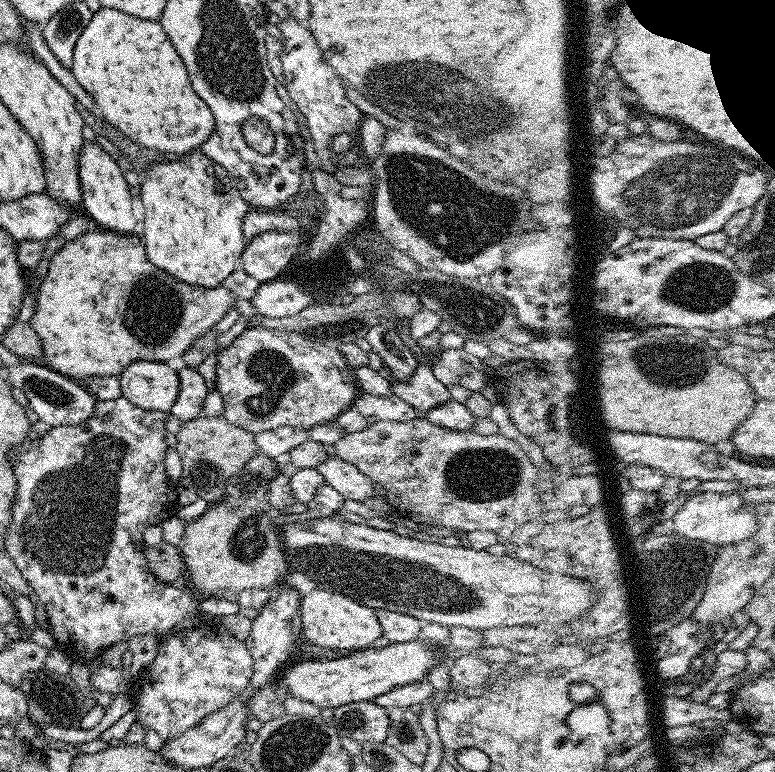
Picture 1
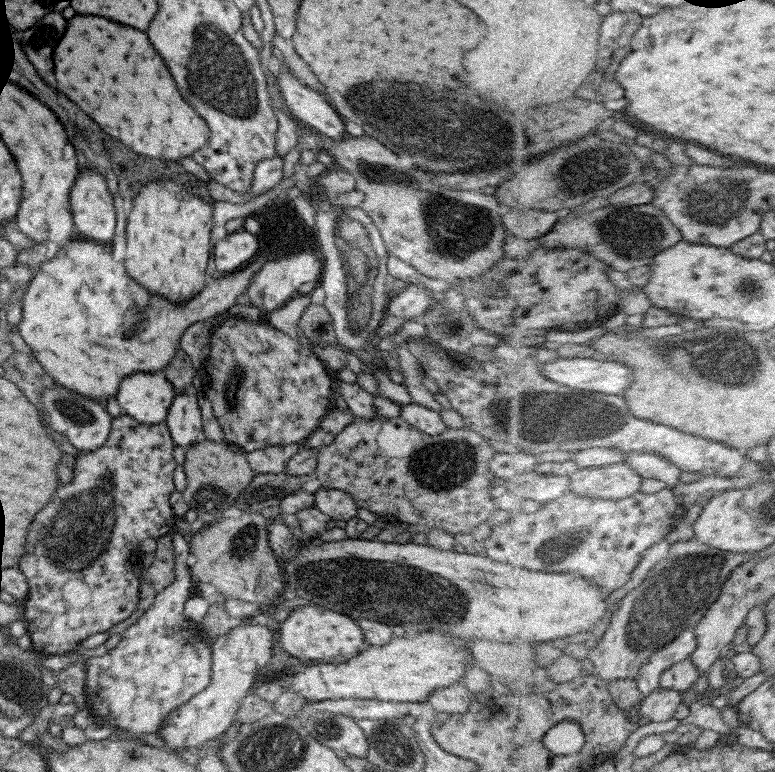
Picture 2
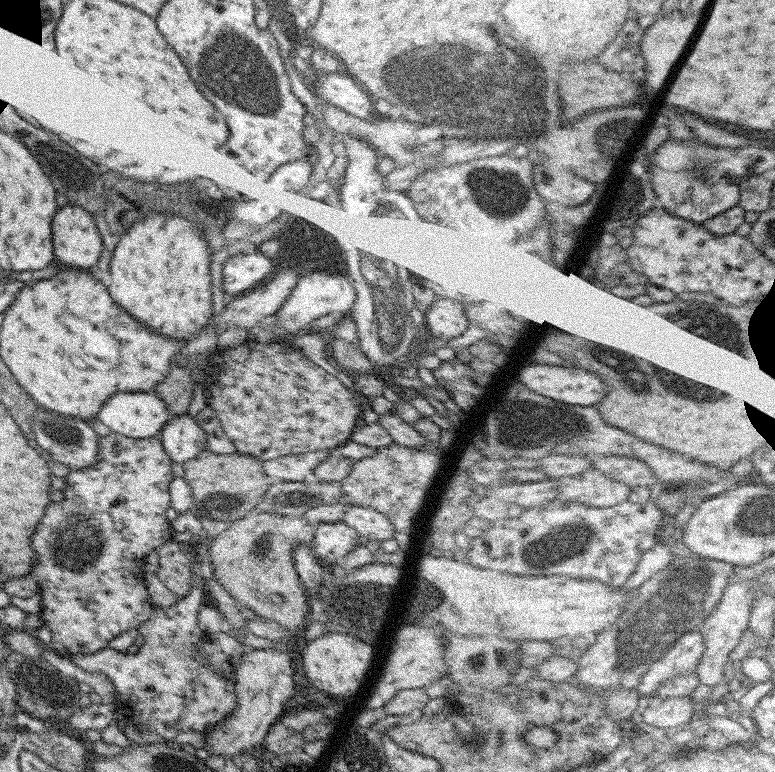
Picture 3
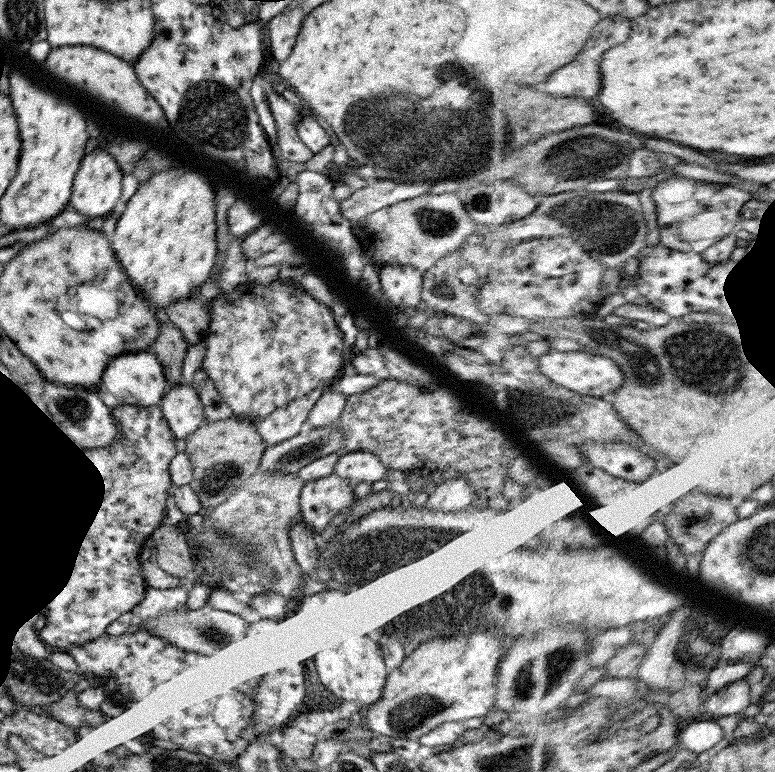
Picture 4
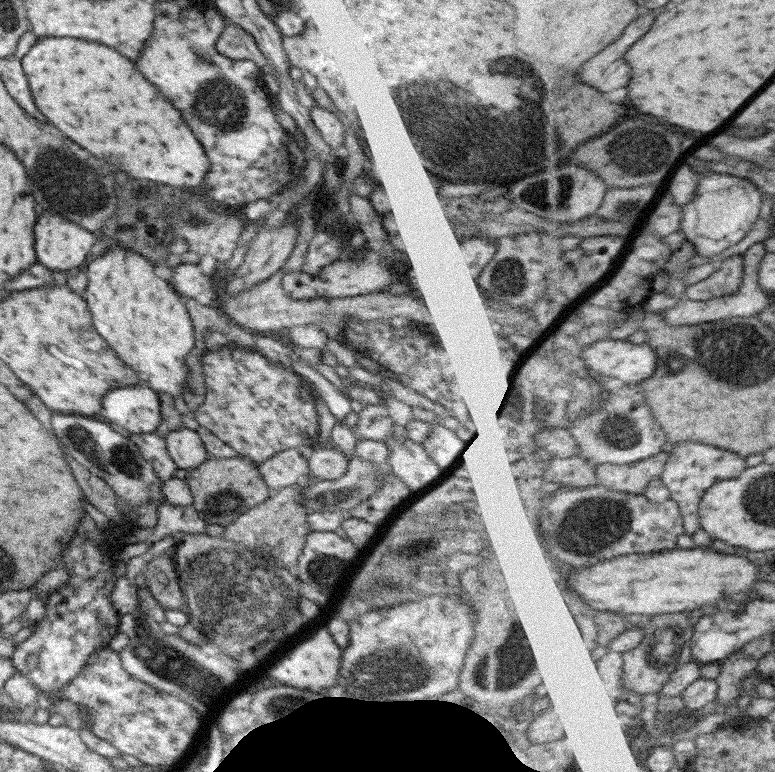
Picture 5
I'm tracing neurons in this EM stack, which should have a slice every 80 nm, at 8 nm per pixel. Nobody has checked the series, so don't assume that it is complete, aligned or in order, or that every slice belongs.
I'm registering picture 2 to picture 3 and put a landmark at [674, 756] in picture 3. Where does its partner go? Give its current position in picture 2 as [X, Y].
[669, 752]

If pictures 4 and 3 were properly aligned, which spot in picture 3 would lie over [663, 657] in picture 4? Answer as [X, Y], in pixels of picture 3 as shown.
[600, 672]

